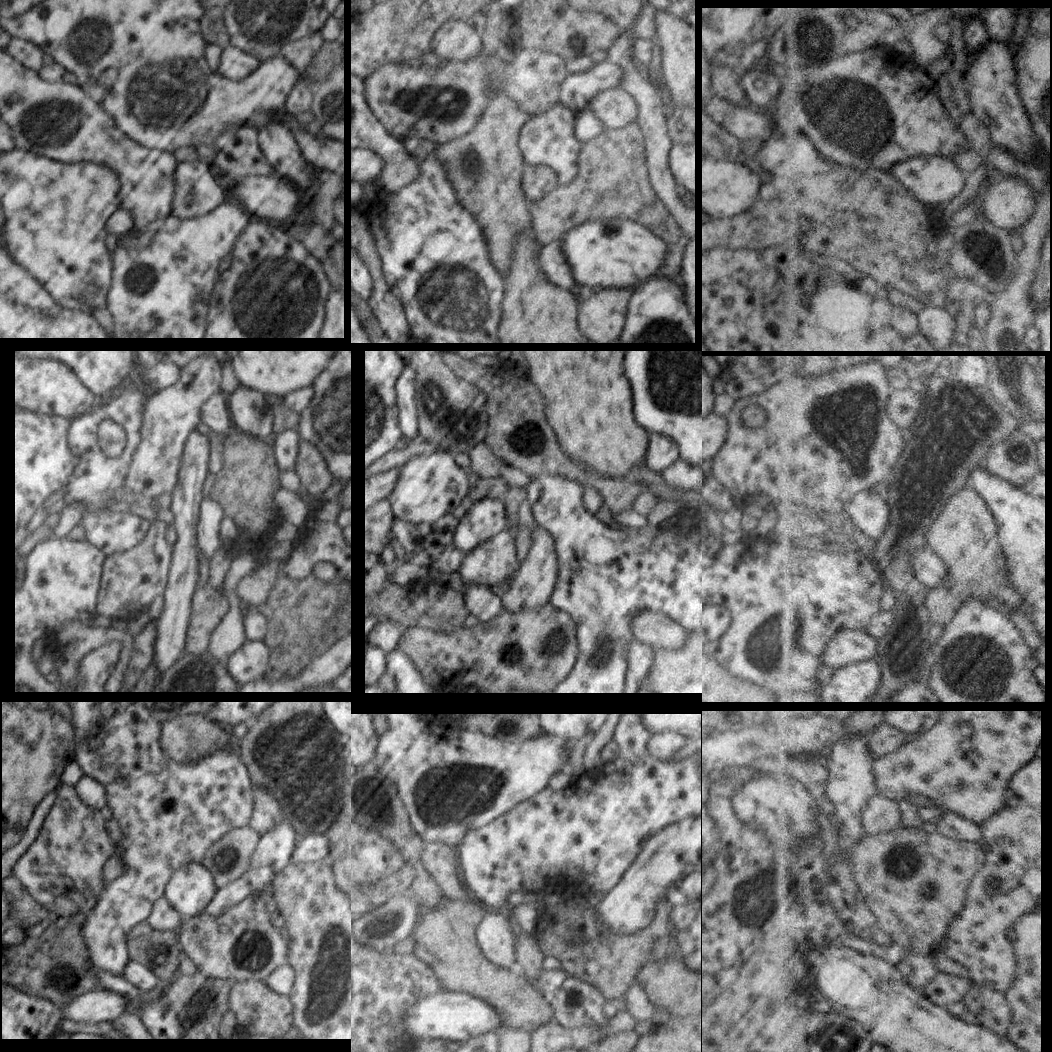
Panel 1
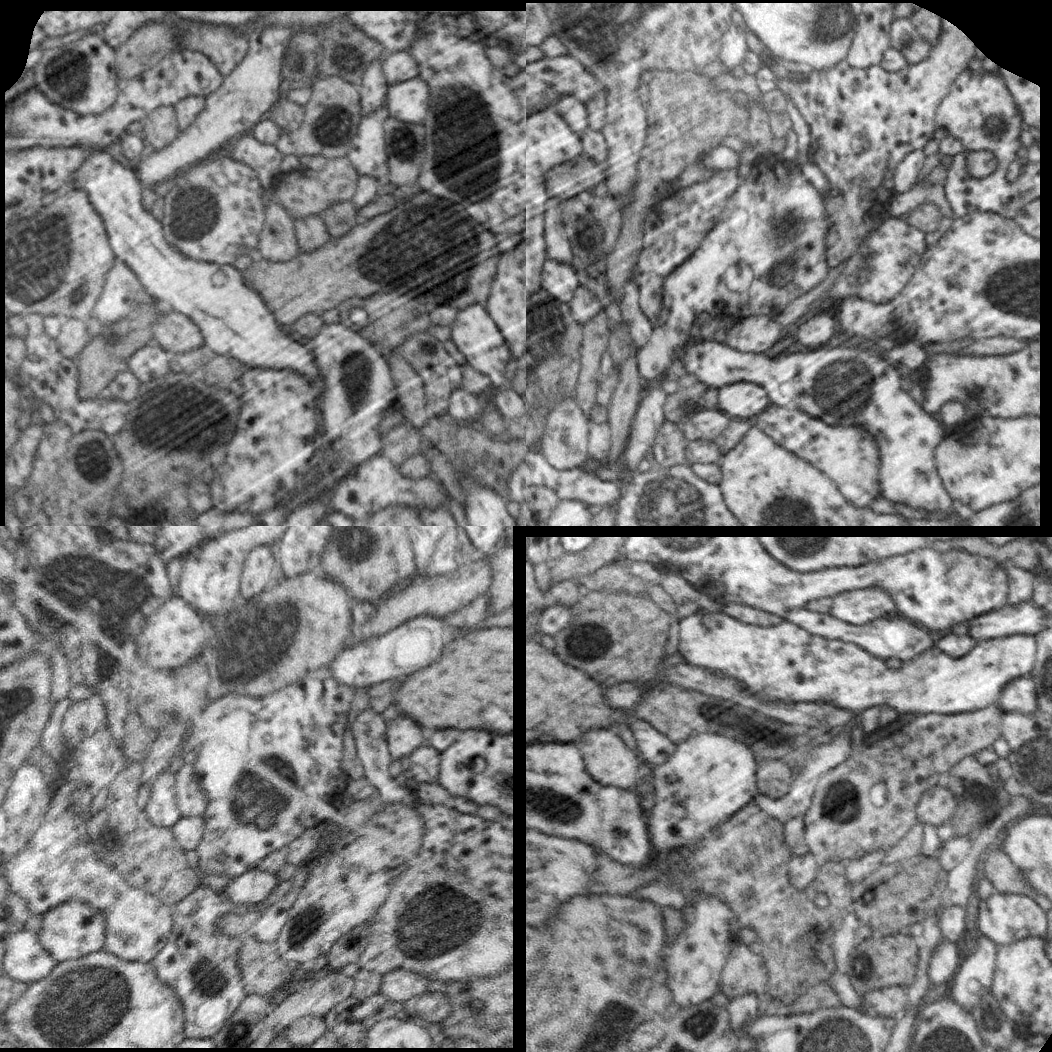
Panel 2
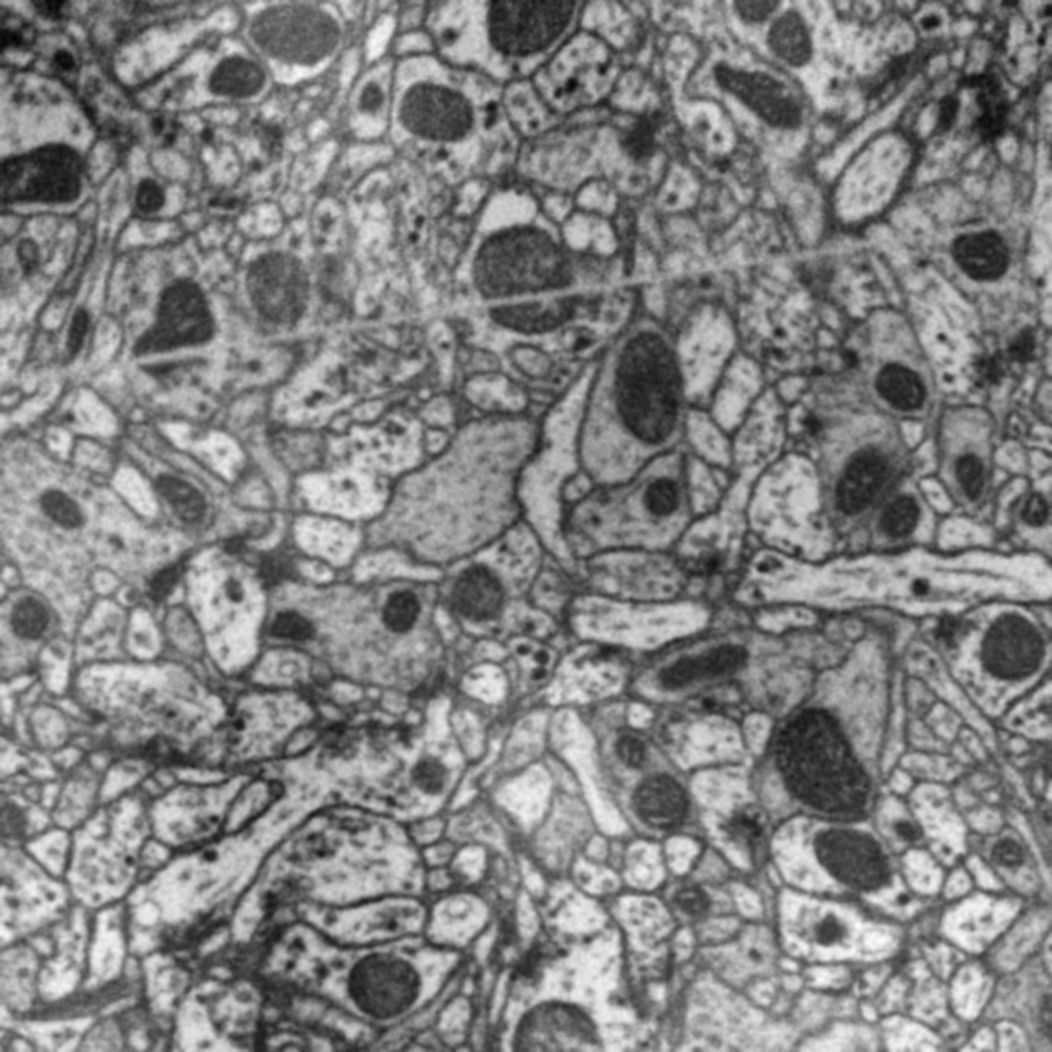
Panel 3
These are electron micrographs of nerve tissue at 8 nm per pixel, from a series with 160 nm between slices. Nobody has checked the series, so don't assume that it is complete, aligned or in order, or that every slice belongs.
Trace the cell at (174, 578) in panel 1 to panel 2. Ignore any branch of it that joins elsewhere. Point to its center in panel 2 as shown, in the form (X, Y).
(523, 282)

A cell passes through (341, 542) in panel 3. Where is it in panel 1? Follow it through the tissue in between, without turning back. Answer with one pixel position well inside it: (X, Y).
(602, 317)

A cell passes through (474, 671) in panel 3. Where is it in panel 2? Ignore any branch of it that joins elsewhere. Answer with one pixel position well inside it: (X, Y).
(567, 521)

